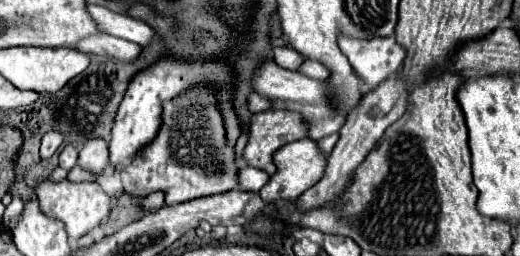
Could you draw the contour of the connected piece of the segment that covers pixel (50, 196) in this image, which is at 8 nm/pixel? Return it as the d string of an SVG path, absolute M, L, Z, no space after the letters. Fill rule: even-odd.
M42 180L36 184L36 196L38 202L42 206L42 210L64 222L66 232L70 238L80 238L84 234L88 234L90 230L98 228L104 220L108 220L110 214L110 196L96 184L96 182L70 182L70 180L60 180L60 182L52 182L52 180Z

